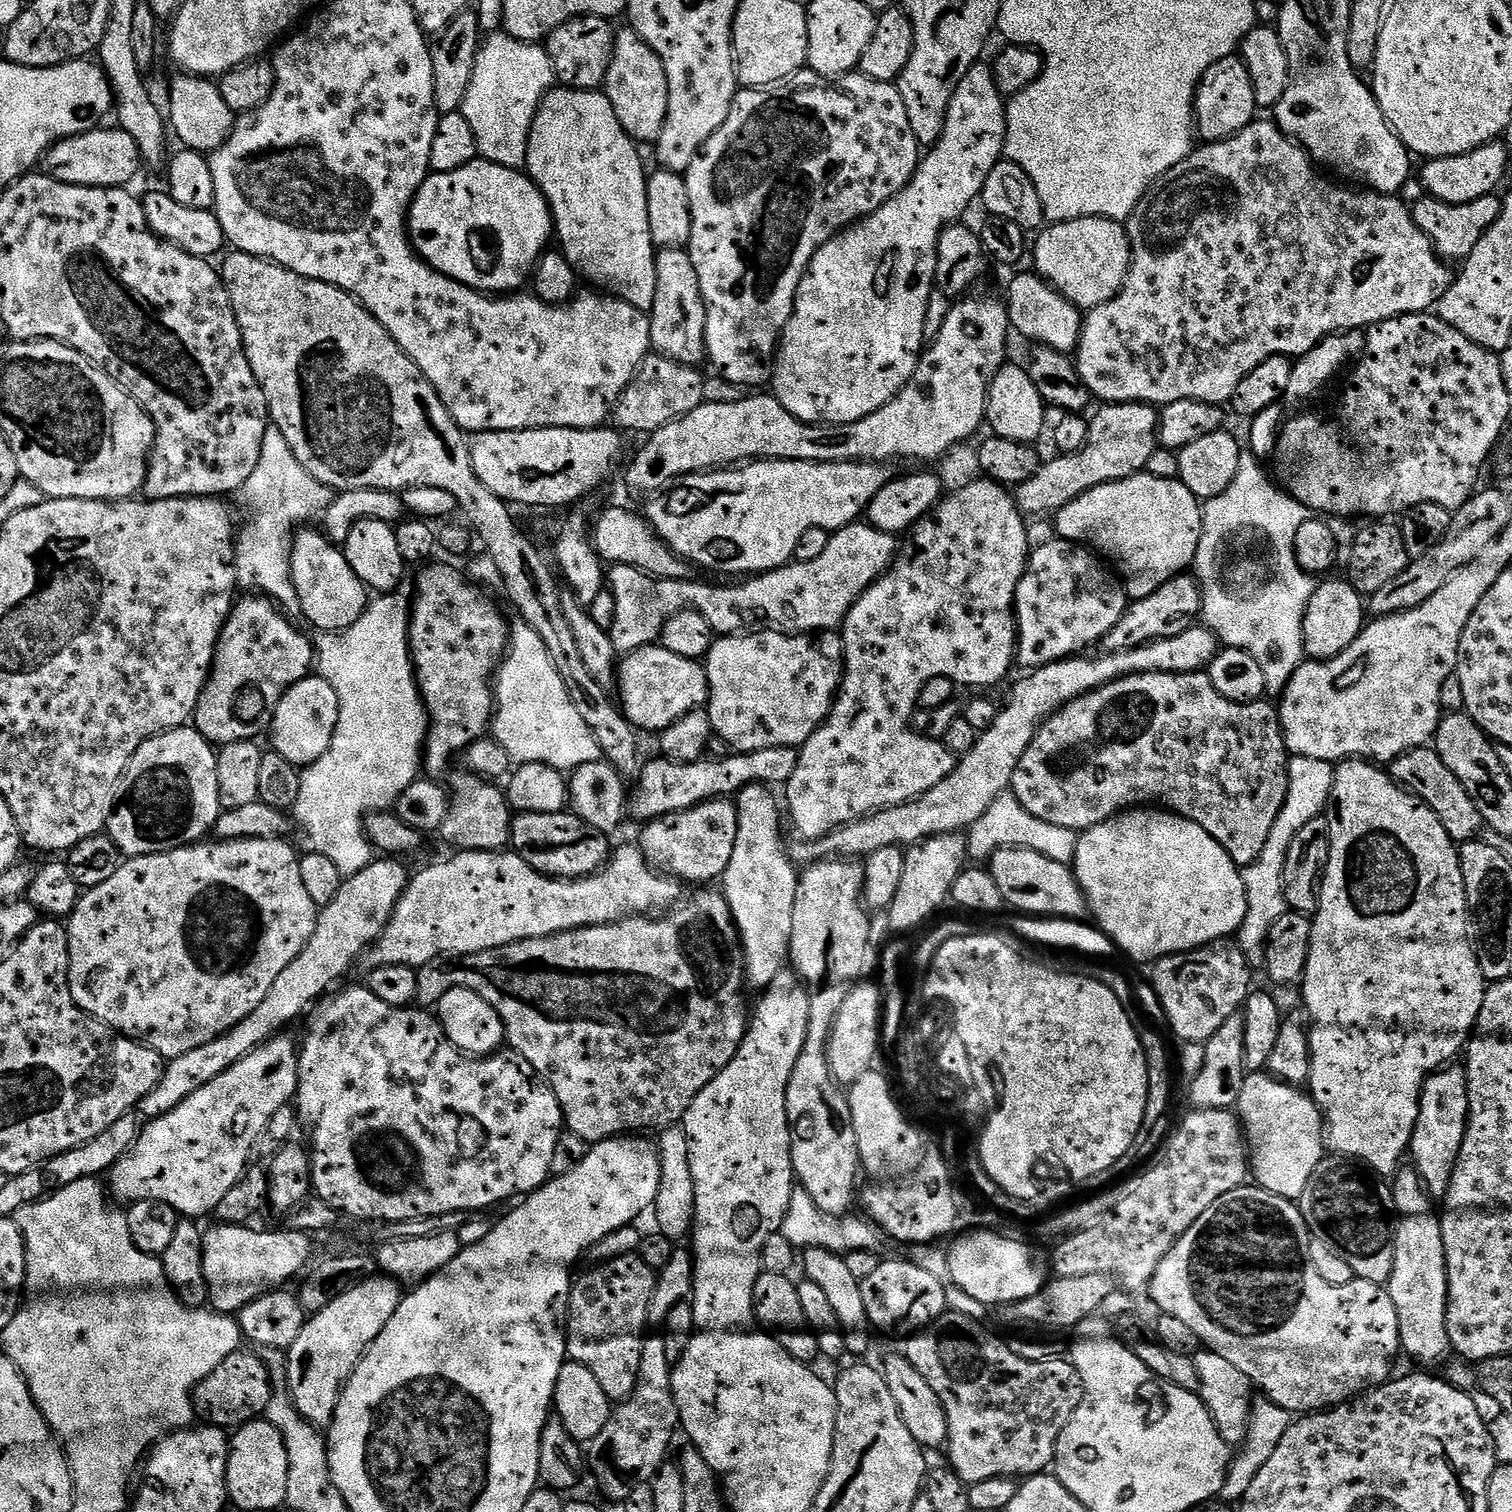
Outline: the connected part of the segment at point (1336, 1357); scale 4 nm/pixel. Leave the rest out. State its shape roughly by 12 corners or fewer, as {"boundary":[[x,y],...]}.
{"boundary":[[1222,1194],[1163,1315],[1291,1414],[1393,1375],[1387,1287],[1330,1286],[1299,1203]]}

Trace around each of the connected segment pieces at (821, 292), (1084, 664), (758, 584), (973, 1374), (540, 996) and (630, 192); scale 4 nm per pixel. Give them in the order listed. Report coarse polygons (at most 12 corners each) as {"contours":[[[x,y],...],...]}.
{"contours":[[[987,63],[912,181],[816,251],[772,365],[804,424],[910,382],[945,228],[1004,156]],[[1193,626],[1029,671],[994,726],[919,800],[884,808],[790,855],[963,833],[1009,791],[1041,724],[1134,674],[1207,669],[1218,641]],[[853,522],[822,558],[725,588],[615,565],[620,654],[671,616],[716,634],[759,620],[831,632],[892,565],[893,533]],[[949,1310],[907,1337],[970,1486],[1041,1475],[1084,1387]],[[723,891],[417,969],[591,1146],[679,1125],[750,1027]],[[553,87],[527,175],[577,277],[651,313],[637,141],[603,91]]]}

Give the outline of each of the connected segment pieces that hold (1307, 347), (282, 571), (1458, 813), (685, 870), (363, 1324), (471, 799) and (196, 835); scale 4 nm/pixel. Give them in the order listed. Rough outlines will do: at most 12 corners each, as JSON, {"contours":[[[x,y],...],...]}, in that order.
{"contours":[[[1271,119],[1126,221],[1104,404],[1224,406],[1266,358],[1435,309],[1395,195]],[[276,425],[234,500],[236,583],[301,615],[292,540],[335,489],[305,470]],[[1435,747],[1403,752],[1390,775],[1467,841],[1485,827]],[[731,799],[643,825],[638,847],[661,876],[719,881],[738,838]],[[373,1274],[305,1319],[286,1353],[304,1420],[331,1424],[402,1288]],[[448,776],[438,836],[462,852],[509,847],[513,813],[495,783]],[[192,726],[142,742],[106,835],[125,857],[215,829],[217,749]]]}

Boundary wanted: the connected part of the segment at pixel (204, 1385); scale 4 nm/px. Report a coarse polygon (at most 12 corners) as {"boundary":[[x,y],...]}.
{"boundary":[[237,1350],[192,1391],[205,1425],[235,1430],[268,1411],[272,1377]]}

